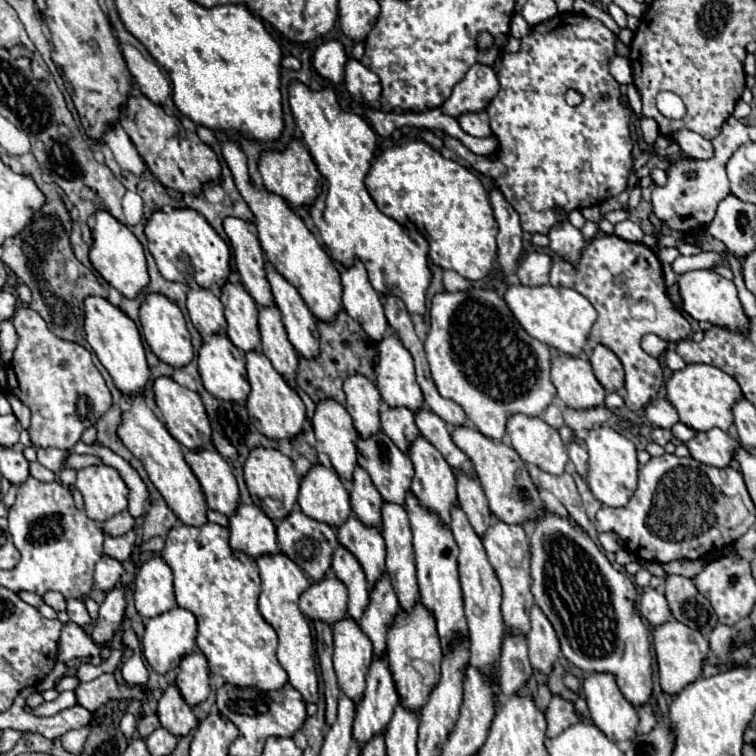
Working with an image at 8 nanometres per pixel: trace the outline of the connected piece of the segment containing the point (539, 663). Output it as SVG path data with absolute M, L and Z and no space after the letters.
M539 606L531 608L531 630L527 634L527 646L531 666L543 674L549 674L561 648L551 622Z

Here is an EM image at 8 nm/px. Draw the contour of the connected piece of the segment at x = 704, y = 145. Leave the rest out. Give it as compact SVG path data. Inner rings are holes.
M679 130L675 134L675 140L677 140L677 144L681 146L681 150L685 152L687 158L701 160L701 158L713 156L713 144L709 140L705 140L703 136L697 136L691 130Z

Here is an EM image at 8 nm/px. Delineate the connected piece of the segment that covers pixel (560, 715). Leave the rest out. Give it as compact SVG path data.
M557 694L549 702L545 718L547 718L547 736L557 736L571 724L577 724L583 720L583 716L575 710L573 702L569 702Z

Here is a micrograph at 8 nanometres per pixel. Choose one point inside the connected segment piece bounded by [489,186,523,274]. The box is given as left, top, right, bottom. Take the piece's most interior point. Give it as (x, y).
(509, 238)

